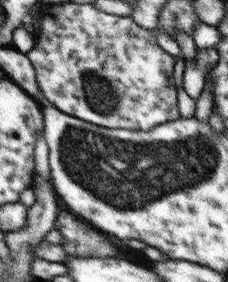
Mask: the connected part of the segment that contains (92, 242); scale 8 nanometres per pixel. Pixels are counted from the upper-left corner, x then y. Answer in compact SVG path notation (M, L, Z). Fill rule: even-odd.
M59 210L54 223L54 230L59 231L66 244L62 244L67 259L74 257L118 258L120 251L110 242L102 231L84 222L69 210Z

